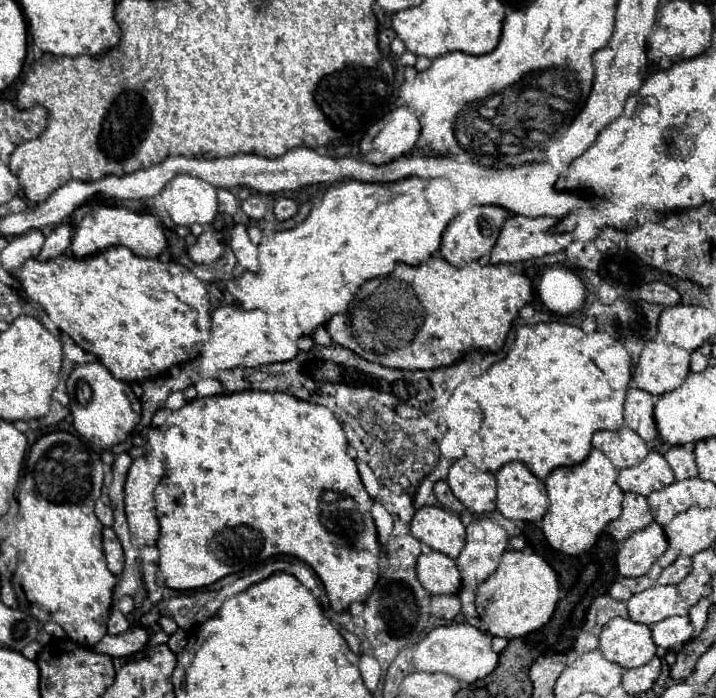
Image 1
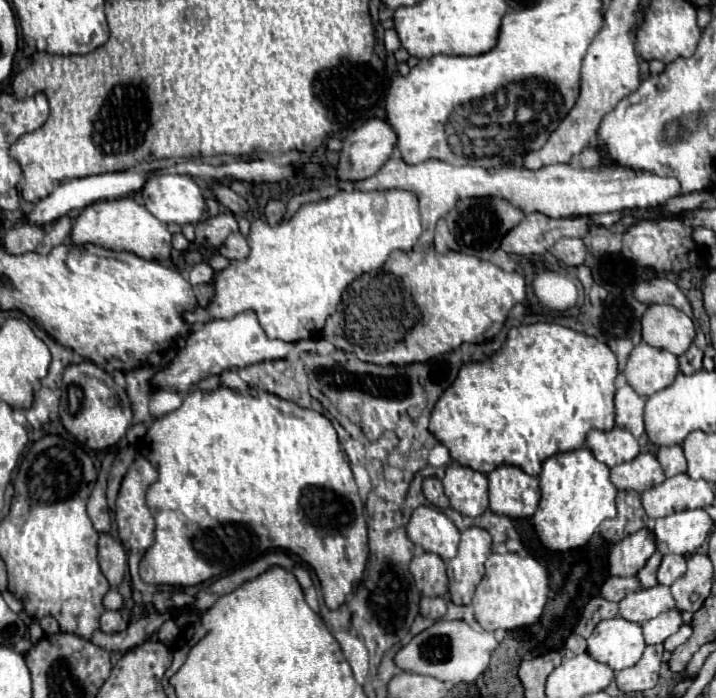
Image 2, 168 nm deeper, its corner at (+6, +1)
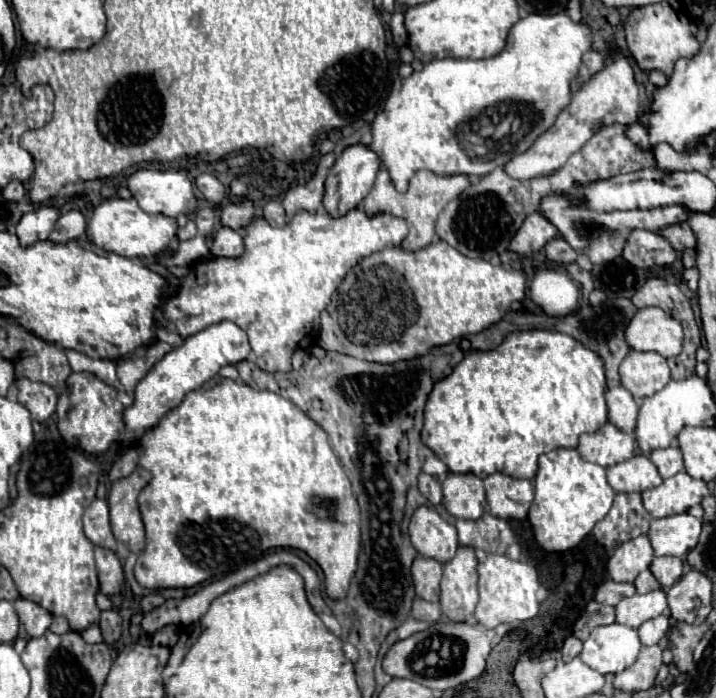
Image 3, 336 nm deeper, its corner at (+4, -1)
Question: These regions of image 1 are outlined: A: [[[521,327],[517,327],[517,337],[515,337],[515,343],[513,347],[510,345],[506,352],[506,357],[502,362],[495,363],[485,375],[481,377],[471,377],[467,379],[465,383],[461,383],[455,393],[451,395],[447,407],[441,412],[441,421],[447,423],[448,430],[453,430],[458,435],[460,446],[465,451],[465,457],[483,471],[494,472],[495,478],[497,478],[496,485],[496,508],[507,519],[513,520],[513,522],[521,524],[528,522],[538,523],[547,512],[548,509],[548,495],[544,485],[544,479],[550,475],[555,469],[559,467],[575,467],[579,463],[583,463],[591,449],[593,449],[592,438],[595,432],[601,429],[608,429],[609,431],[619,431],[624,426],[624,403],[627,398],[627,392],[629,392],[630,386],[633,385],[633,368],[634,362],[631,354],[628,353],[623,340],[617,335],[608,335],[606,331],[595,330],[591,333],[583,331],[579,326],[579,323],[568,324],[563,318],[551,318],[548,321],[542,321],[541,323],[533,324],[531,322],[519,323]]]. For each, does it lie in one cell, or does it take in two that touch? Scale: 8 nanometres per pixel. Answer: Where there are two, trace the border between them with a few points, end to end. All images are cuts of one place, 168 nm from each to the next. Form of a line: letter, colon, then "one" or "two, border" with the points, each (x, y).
A: two, border (493, 471), (505, 462), (517, 459), (522, 460), (533, 473), (543, 480)

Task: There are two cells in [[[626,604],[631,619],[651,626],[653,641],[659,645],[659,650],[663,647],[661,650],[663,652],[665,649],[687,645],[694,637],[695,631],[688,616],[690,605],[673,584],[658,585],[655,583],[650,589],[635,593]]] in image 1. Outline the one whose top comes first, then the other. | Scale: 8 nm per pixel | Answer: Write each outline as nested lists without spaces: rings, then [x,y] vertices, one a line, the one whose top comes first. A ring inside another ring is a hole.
[[[654,584],[626,602],[631,619],[653,626],[667,617],[688,616],[690,605],[673,585]]]
[[[674,616],[657,621],[651,626],[653,641],[659,645],[659,650],[673,649],[679,645],[687,645],[695,631],[689,616]]]

